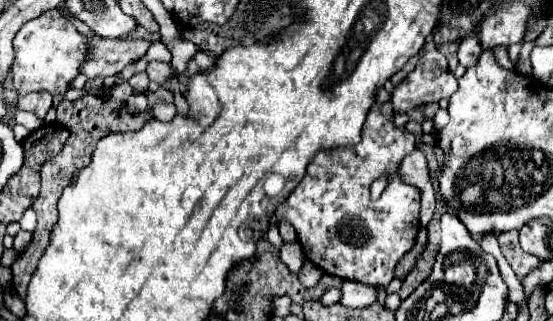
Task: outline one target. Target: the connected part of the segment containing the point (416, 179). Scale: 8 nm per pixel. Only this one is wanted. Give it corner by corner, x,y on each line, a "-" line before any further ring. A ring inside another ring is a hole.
415,149
413,153
409,153
403,159
403,163
399,167
399,177
401,177
401,181
419,189
419,193
421,193
421,225
425,227
431,221
433,211
435,211
435,191
431,185
429,169
427,169
427,159
421,149

